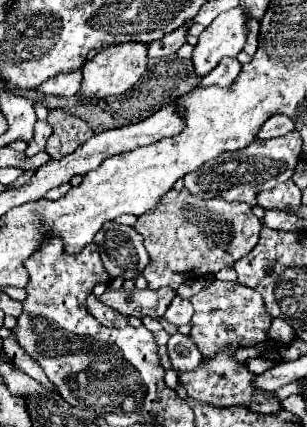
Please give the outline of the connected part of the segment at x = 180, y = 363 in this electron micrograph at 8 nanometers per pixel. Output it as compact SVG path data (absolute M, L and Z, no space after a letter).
M180 332L170 336L168 354L170 354L170 360L172 360L172 368L176 372L192 370L202 360L202 354L200 354L198 346L194 342L190 342L188 334L180 334Z

